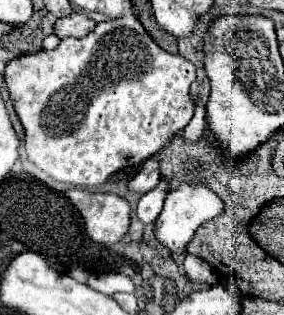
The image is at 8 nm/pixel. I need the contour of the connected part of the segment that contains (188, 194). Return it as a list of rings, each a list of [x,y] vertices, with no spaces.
[[[182,184],[178,190],[174,190],[166,196],[164,210],[160,212],[160,216],[154,222],[154,236],[170,254],[186,256],[188,254],[186,246],[192,242],[198,226],[208,222],[208,218],[216,218],[218,214],[222,214],[222,210],[224,210],[222,200],[212,190],[208,190],[206,186]]]

